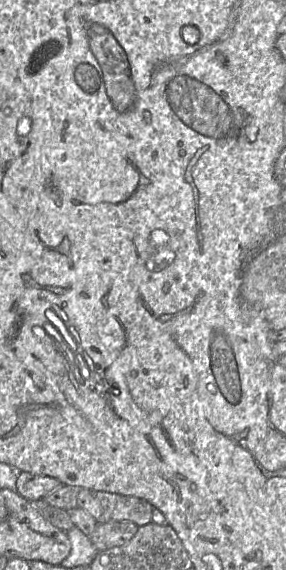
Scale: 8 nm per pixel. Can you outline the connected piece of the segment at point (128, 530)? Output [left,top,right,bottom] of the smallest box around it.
[89,521,138,551]

